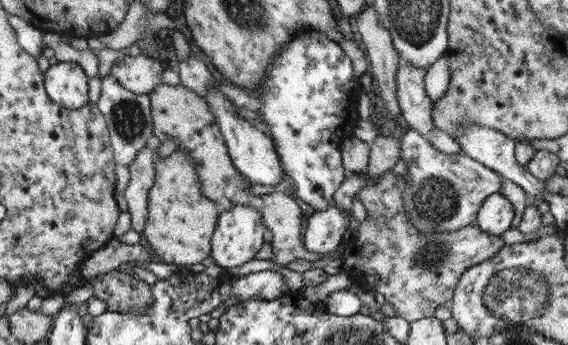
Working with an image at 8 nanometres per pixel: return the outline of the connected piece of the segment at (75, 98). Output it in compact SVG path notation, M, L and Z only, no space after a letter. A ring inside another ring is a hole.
M58 61L43 73L46 95L58 107L72 110L81 108L88 101L88 76L74 62Z

